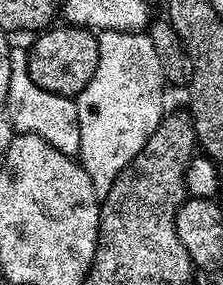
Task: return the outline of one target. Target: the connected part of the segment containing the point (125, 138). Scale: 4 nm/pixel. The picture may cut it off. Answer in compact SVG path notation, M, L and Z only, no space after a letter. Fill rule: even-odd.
M101 31L99 60L93 81L77 97L77 117L81 129L81 145L77 156L83 164L93 189L103 197L109 193L114 179L129 165L165 114L163 70L157 61L150 34L134 31ZM139 91L147 91L147 116L139 108Z

